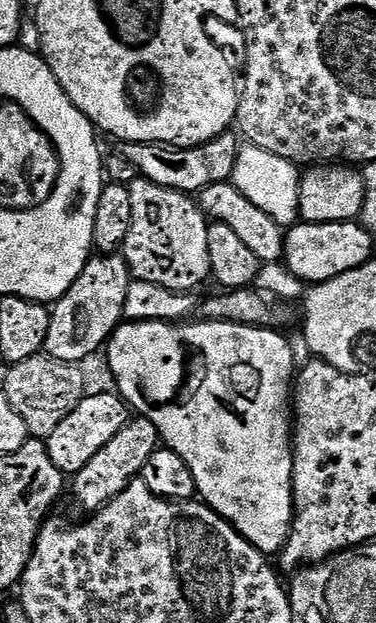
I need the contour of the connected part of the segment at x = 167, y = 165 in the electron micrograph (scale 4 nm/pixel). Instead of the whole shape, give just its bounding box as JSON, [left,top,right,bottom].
[119,133,242,196]

